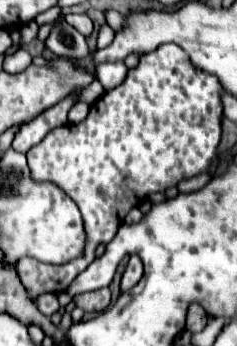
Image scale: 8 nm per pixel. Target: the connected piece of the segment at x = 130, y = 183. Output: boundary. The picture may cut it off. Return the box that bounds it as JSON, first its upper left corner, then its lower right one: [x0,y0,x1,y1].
[17,44,221,296]

